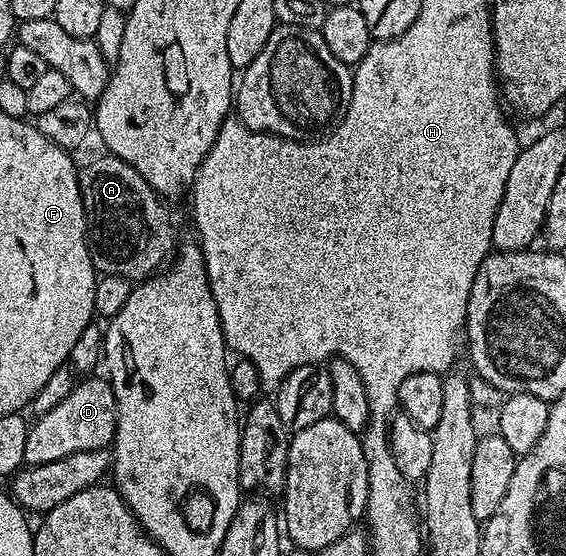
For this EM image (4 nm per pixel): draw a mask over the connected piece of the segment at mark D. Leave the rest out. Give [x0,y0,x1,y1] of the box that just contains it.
[25,375,117,466]

